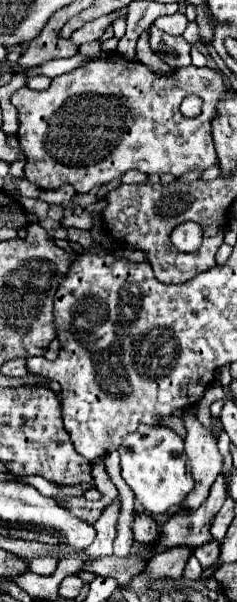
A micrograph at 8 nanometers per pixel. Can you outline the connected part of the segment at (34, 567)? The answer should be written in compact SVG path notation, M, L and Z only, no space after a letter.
M32 558L32 560L26 560L28 562L28 568L40 576L50 576L54 574L58 566L58 560L56 558Z

